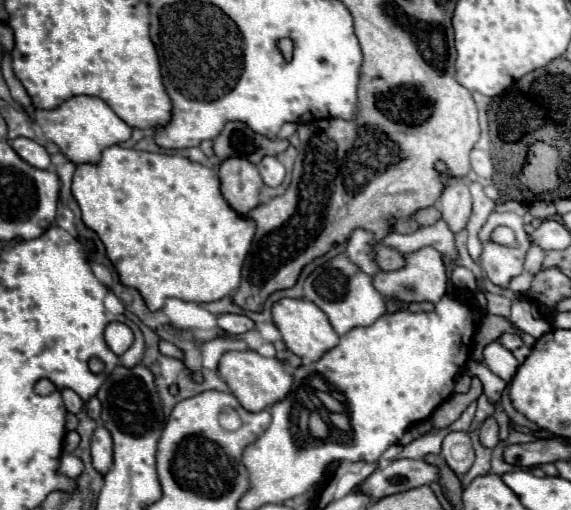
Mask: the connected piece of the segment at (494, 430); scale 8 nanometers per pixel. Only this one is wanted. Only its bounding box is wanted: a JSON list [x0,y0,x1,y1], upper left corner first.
[480,416,498,448]

